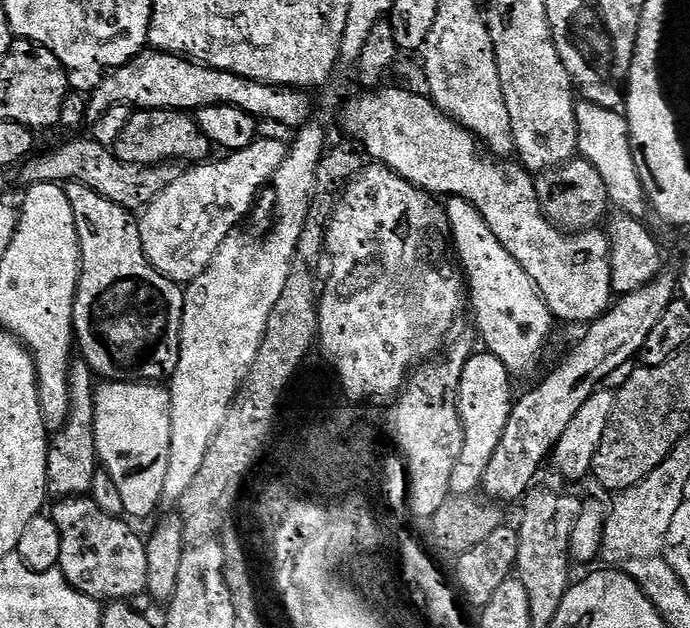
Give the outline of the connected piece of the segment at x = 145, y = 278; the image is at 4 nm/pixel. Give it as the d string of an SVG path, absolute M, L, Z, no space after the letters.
M70 184L66 187L66 198L70 198L70 210L74 210L74 226L78 230L80 239L80 281L76 287L76 301L74 302L74 340L78 345L79 355L91 366L93 373L104 382L164 382L172 377L180 361L180 323L184 313L185 289L176 281L166 278L146 258L142 238L140 237L139 219L129 209L110 202L110 198L102 198L90 186Z

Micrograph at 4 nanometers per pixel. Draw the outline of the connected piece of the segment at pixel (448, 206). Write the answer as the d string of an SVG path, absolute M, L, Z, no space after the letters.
M451 196L444 205L450 240L466 279L470 308L474 310L483 347L501 358L509 372L520 378L533 370L552 332L552 312L533 280L498 242L489 224L472 203Z

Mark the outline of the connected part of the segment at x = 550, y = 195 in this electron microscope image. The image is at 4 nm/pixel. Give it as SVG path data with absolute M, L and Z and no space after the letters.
M570 159L562 166L539 173L535 181L536 197L542 214L555 228L573 234L586 232L597 227L601 223L599 220L603 221L609 215L610 205L606 185L602 182L598 170L594 170L594 166L590 166L588 160Z

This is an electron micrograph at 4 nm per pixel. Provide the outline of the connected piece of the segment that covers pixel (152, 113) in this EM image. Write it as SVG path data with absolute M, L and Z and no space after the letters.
M136 110L133 111L122 138L118 138L115 153L127 164L166 164L169 162L204 162L209 159L210 145L206 134L187 112L171 110Z

